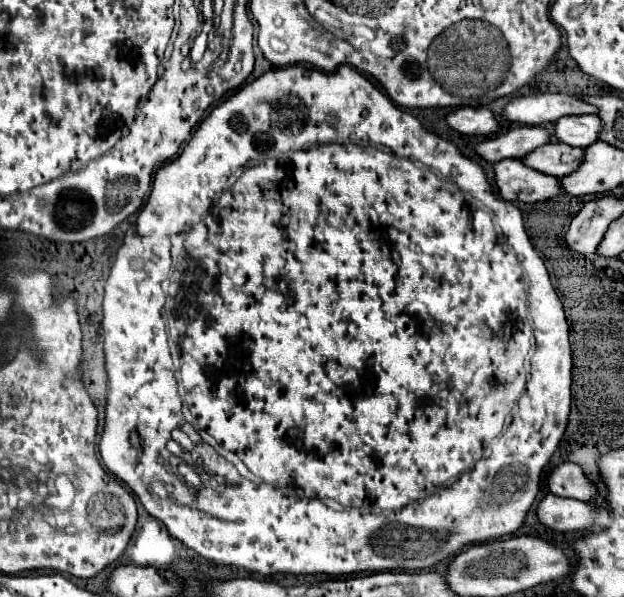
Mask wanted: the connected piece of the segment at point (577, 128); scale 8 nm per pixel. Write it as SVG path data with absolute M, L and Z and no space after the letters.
M571 115L555 123L555 137L573 147L589 147L599 141L603 121L597 115Z

